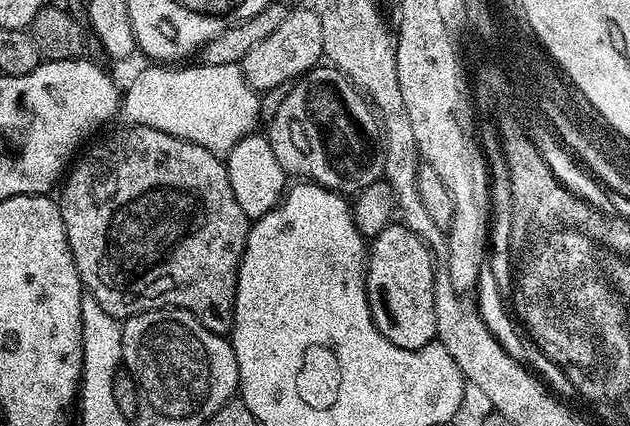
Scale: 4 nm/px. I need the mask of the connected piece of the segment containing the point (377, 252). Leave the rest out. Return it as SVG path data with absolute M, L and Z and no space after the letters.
M392 222L369 241L364 263L370 313L378 332L404 350L435 343L438 334L434 297L436 257L427 244L400 222Z

